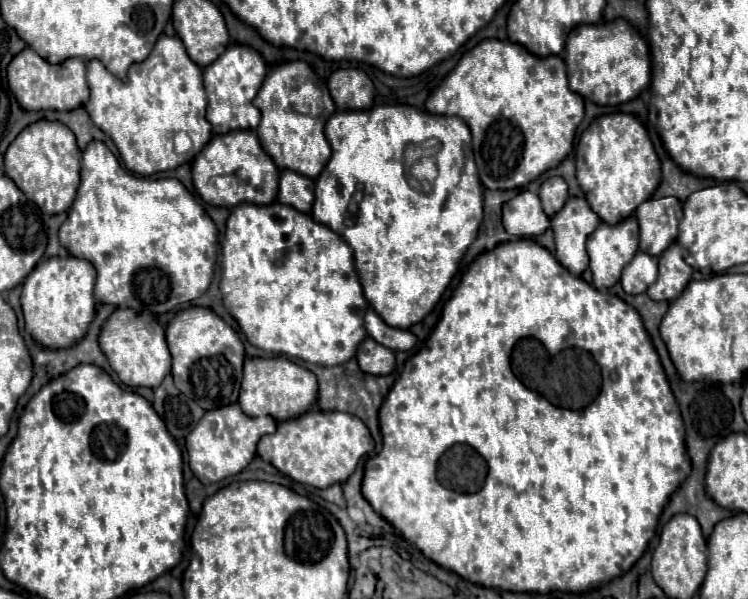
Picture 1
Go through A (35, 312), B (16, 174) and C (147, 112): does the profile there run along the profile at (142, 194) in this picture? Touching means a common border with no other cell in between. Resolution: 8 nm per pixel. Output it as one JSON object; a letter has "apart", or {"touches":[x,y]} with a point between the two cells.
{"A":{"touches":[95,272]},"B":{"touches":[79,180]},"C":{"touches":[138,173]}}

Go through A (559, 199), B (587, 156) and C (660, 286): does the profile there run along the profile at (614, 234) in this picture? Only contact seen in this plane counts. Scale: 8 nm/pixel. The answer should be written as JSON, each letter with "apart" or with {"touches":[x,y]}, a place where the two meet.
{"A":"apart","B":{"touches":[617,222]},"C":"apart"}

